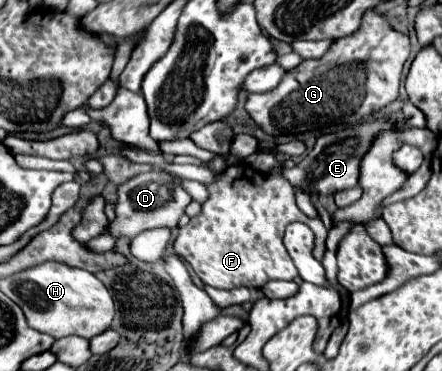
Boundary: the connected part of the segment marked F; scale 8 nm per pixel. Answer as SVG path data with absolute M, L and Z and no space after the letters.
M243 165L229 167L219 181L207 187L211 197L203 203L201 215L193 217L185 227L179 227L175 253L193 267L203 285L217 289L261 289L267 281L273 279L295 279L295 265L283 245L285 227L293 221L309 225L309 229L315 233L313 257L317 261L323 259L327 227L319 217L311 219L299 211L295 205L293 185L279 175L279 169L273 169L267 175L249 171L251 169Z

